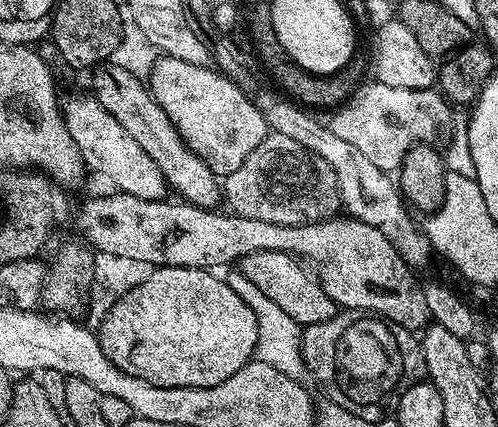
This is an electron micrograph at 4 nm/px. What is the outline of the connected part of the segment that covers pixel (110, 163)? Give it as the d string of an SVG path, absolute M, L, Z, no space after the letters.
M94 94L86 95L71 96L68 100L66 97L61 104L63 122L69 138L73 138L84 165L90 171L92 168L97 175L104 176L112 184L112 189L136 195L137 198L164 199L168 195L169 187L157 162L153 162L153 158L149 158L149 154L145 154L145 150L137 146L137 141L122 128L117 118L113 118L113 114L109 114L109 110L105 110L105 106L101 106Z

